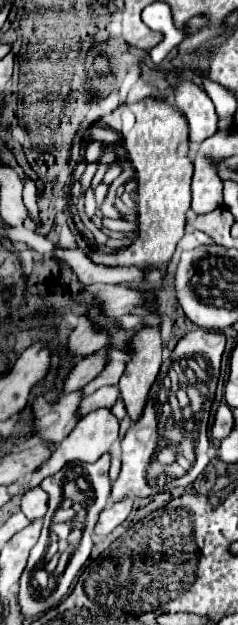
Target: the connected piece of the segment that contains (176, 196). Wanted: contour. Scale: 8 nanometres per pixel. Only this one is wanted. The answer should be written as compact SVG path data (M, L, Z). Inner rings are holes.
M143 98L139 102L121 104L99 124L123 134L123 146L127 150L127 158L137 170L139 182L139 236L133 244L113 252L109 262L113 266L135 264L141 268L155 266L165 270L171 264L177 242L185 234L185 214L191 206L193 162L189 158L187 120L165 100Z

